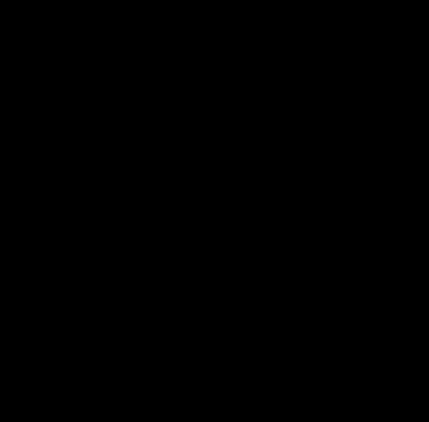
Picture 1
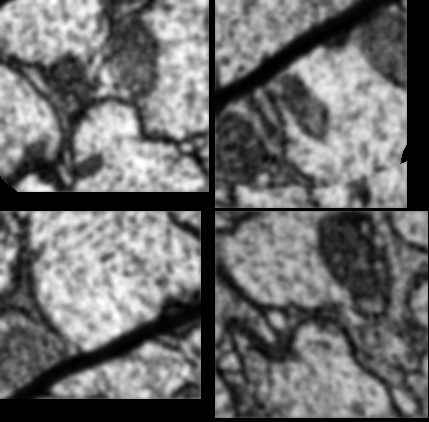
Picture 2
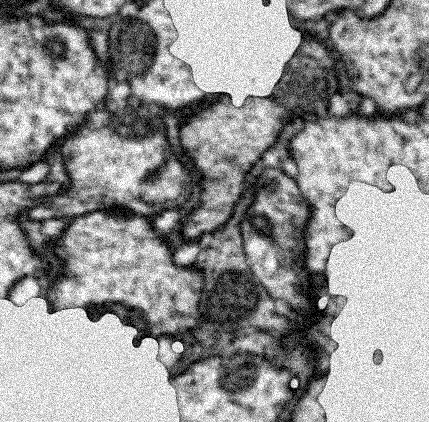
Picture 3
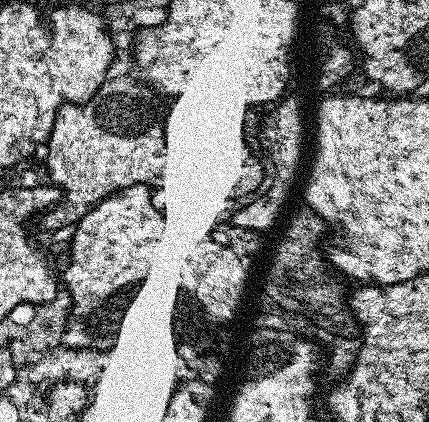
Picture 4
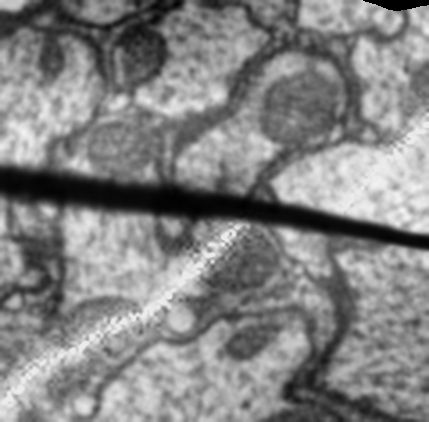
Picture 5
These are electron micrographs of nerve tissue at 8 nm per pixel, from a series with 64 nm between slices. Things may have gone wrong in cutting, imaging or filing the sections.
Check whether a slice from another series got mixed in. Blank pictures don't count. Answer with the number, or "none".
none

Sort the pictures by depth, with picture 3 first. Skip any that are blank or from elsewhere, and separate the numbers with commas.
3, 5, 2, 4

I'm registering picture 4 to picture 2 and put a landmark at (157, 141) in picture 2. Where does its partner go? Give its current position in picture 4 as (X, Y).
(54, 121)

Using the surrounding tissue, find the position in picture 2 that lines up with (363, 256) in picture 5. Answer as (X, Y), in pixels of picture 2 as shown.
(223, 65)

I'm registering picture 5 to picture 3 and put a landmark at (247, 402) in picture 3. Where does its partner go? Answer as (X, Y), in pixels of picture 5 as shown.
(248, 370)

